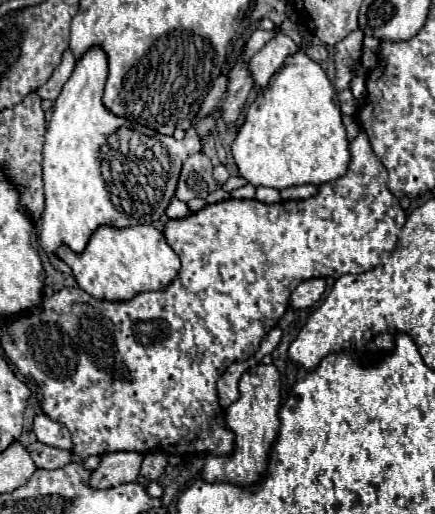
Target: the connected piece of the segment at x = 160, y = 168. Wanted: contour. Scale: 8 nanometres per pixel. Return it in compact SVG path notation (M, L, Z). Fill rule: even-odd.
M93 47L77 61L73 75L63 85L45 131L45 211L41 217L39 243L49 263L65 275L71 275L71 269L57 257L61 245L81 253L93 231L101 225L125 229L157 223L175 195L183 155L187 157L183 141L157 135L145 127L139 131L129 119L109 113L101 101L105 79L107 55L99 47Z

